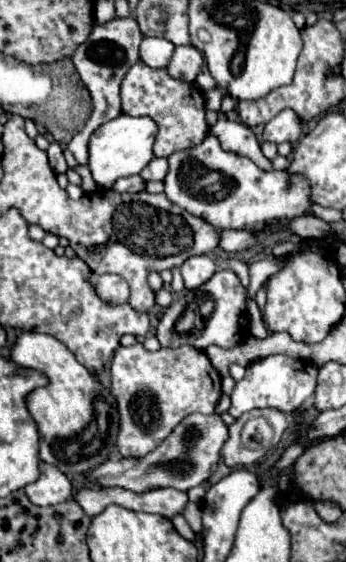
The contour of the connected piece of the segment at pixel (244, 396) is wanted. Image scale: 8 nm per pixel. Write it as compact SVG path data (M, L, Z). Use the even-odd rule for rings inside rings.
M267 356L265 360L253 362L247 366L245 378L239 380L231 392L231 408L229 414L233 418L239 418L245 412L251 412L255 408L279 408L281 412L293 412L301 408L317 386L317 366L311 366L303 360L295 360L289 356Z

